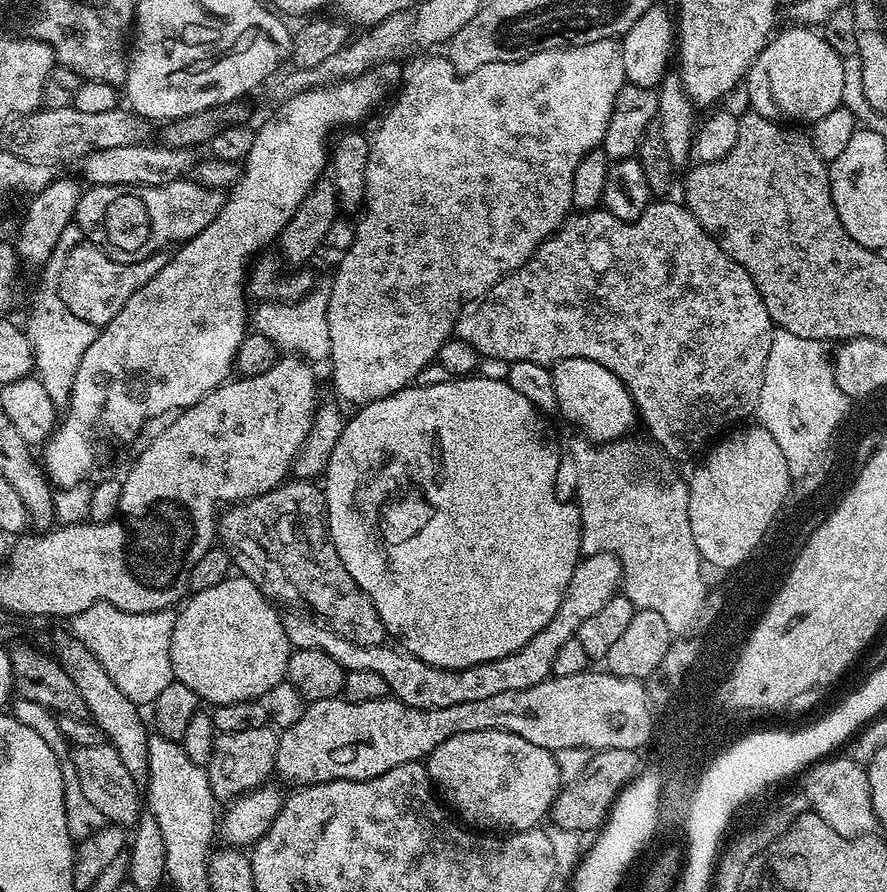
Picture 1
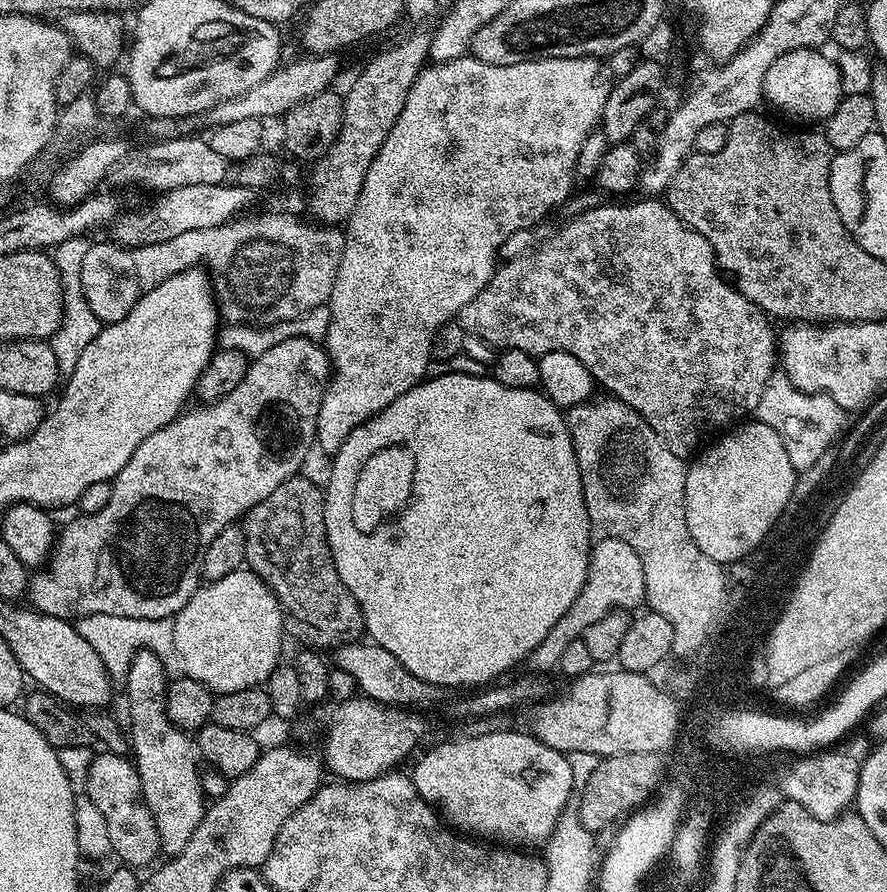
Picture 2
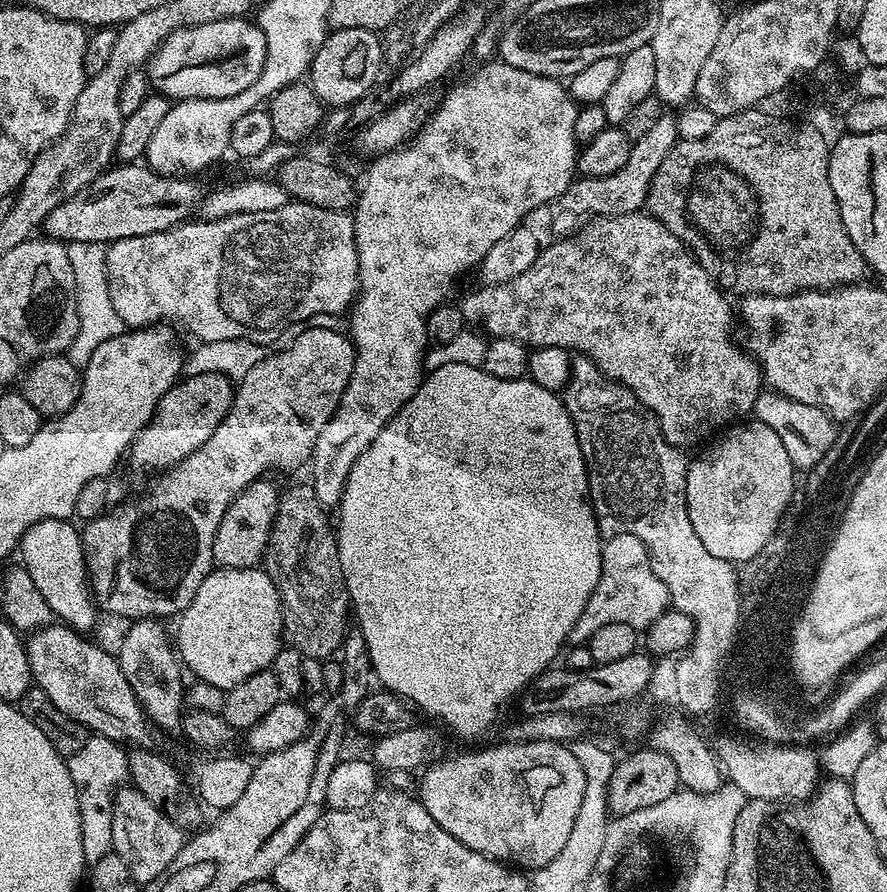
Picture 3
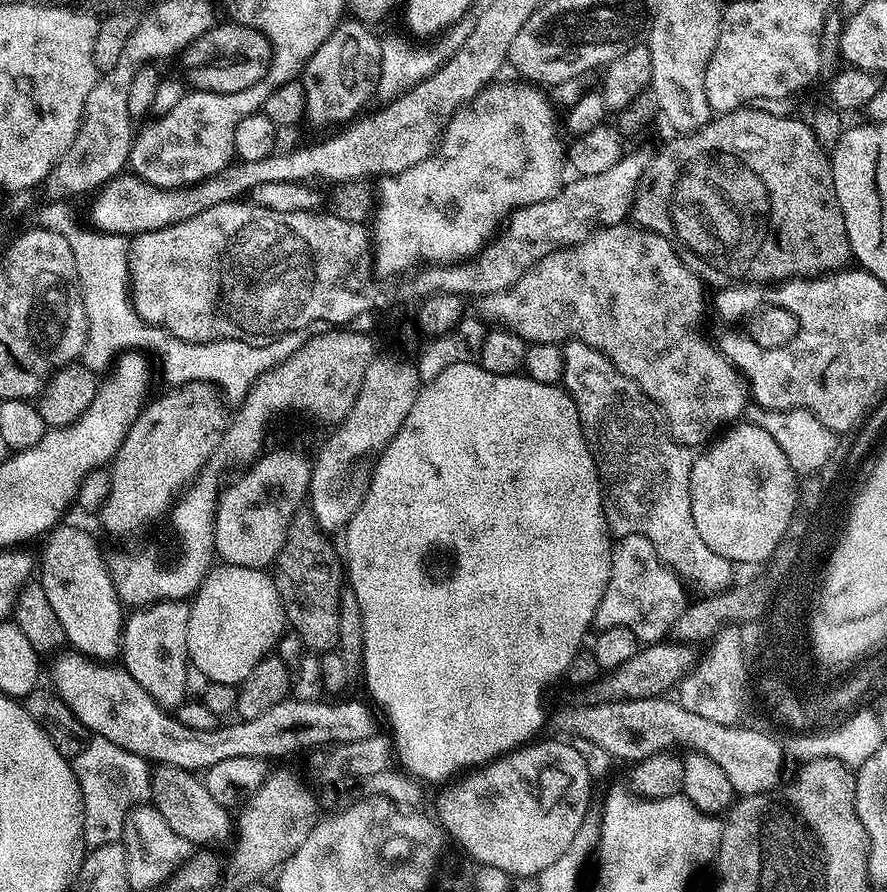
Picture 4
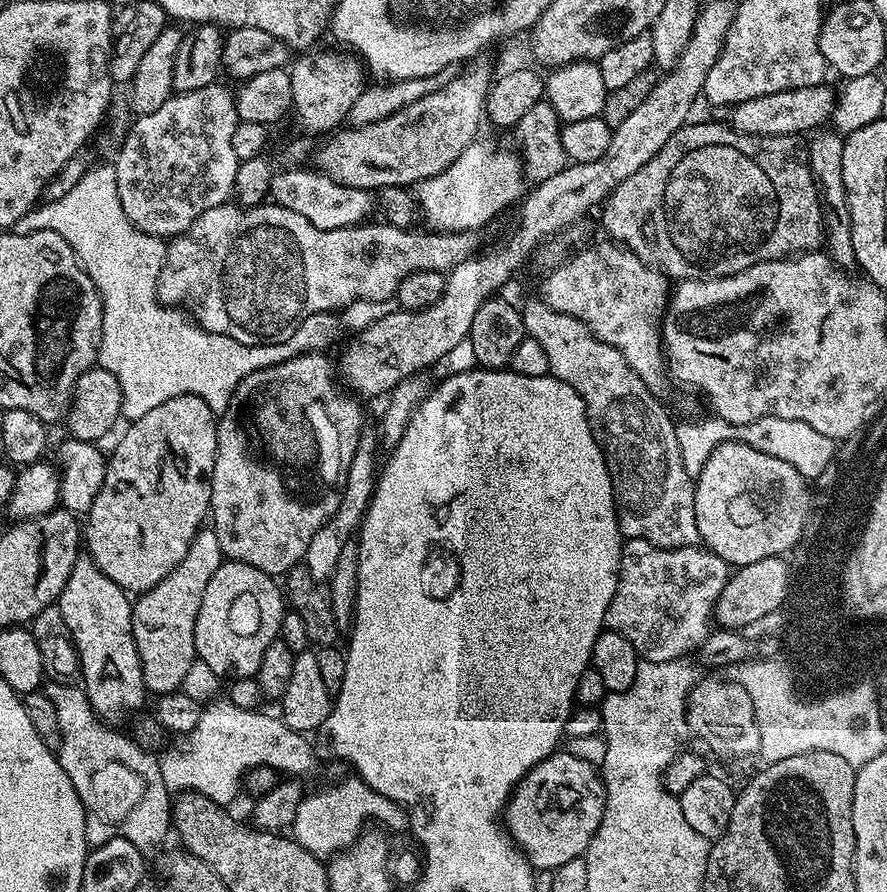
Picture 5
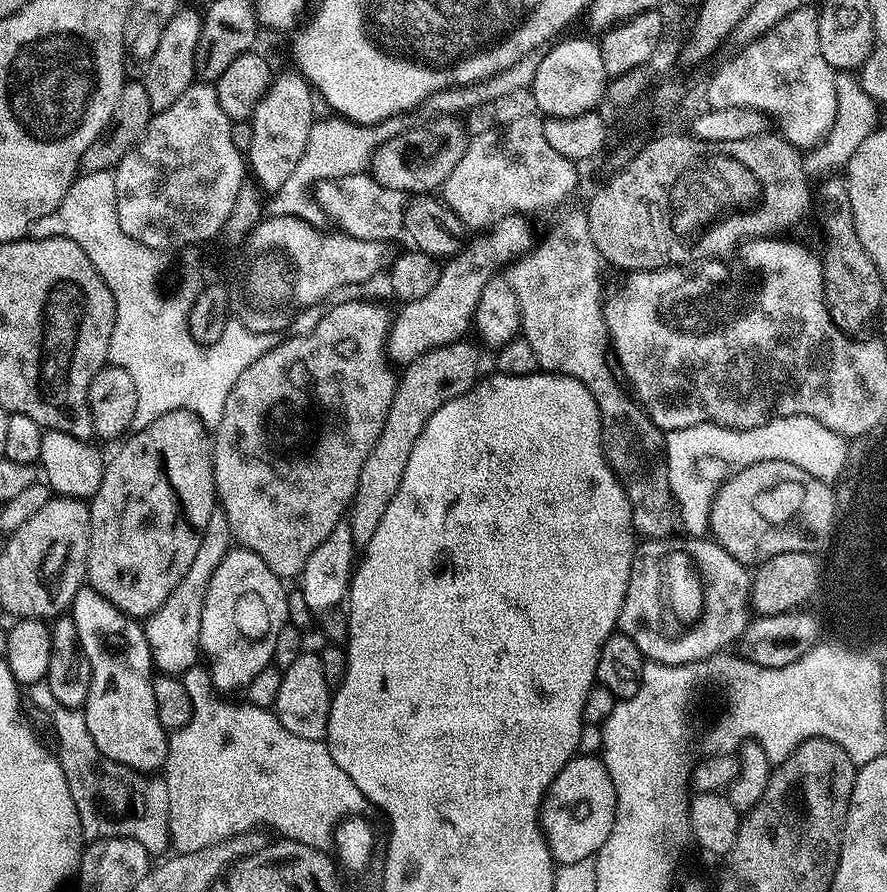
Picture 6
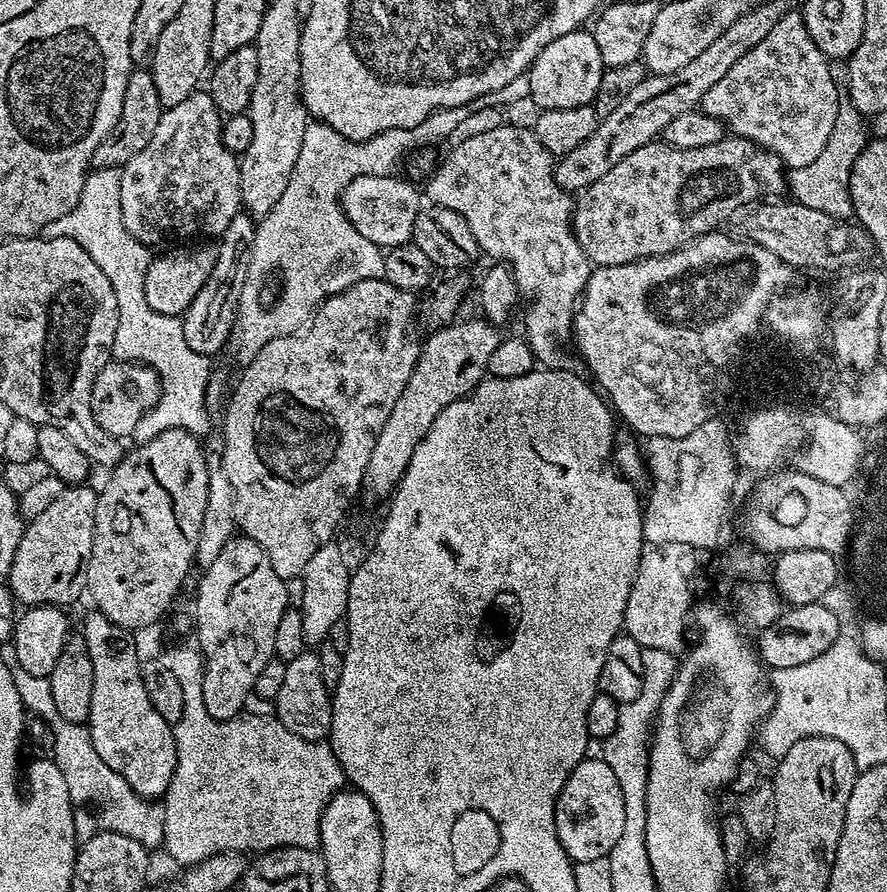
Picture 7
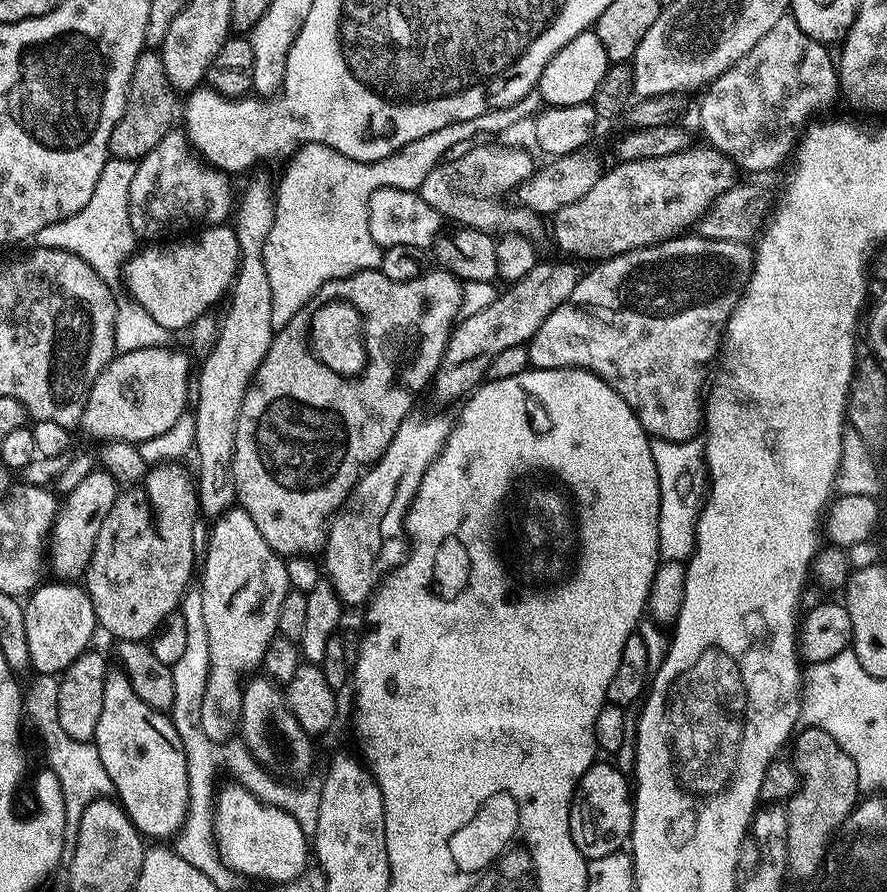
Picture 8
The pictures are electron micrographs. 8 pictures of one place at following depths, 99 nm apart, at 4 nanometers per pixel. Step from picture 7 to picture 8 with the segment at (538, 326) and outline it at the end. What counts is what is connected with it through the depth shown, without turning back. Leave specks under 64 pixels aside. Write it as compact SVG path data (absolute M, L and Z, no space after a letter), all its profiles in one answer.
M478 145L469 147L466 150L469 151L460 158L451 157L437 164L418 191L423 201L438 210L447 221L450 219L457 225L482 229L483 232L493 233L499 231L498 228L511 229L508 227L518 223L520 216L502 200L508 192L513 193L532 176L536 162L526 151L514 146Z

